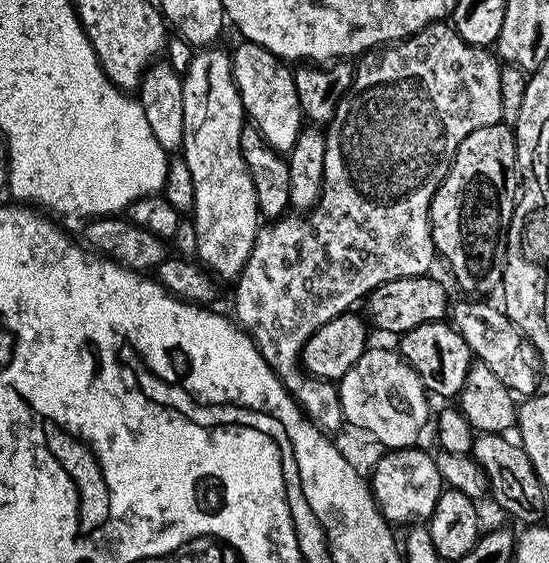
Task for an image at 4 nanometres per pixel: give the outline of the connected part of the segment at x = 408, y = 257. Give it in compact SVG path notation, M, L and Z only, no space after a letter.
M448 22L427 24L421 32L405 40L398 40L390 44L374 48L365 52L355 61L352 81L338 106L334 110L334 118L326 126L326 162L324 163L324 185L320 190L320 202L307 214L285 214L279 220L265 223L256 231L256 241L250 250L250 258L246 266L240 271L235 281L236 287L236 316L235 323L247 332L249 338L256 343L256 349L264 355L266 362L274 370L274 374L284 384L284 389L296 399L296 404L304 411L305 416L320 427L325 434L336 434L345 427L342 402L339 400L337 385L331 380L323 380L317 376L310 376L300 363L300 351L306 346L308 339L326 322L338 318L343 312L353 307L355 300L363 301L368 293L383 283L392 279L410 278L411 276L428 276L432 272L432 259L437 259L438 253L432 242L432 227L428 221L428 207L432 195L446 178L452 165L454 154L458 146L474 130L482 126L501 123L502 120L502 86L500 85L501 61L487 47L478 44L467 44L458 35L455 28Z

